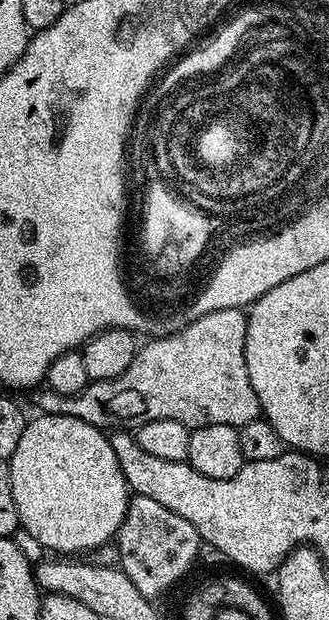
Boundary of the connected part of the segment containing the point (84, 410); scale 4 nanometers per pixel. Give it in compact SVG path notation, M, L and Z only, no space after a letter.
M233 307L191 318L191 323L183 331L166 335L163 339L151 338L146 341L151 343L143 342L138 356L120 377L99 383L91 382L89 387L75 395L61 395L49 389L39 390L37 410L43 415L71 415L99 429L136 429L148 421L165 419L175 419L191 429L204 425L243 427L260 415L258 398L252 389L246 364L246 316L245 310Z

